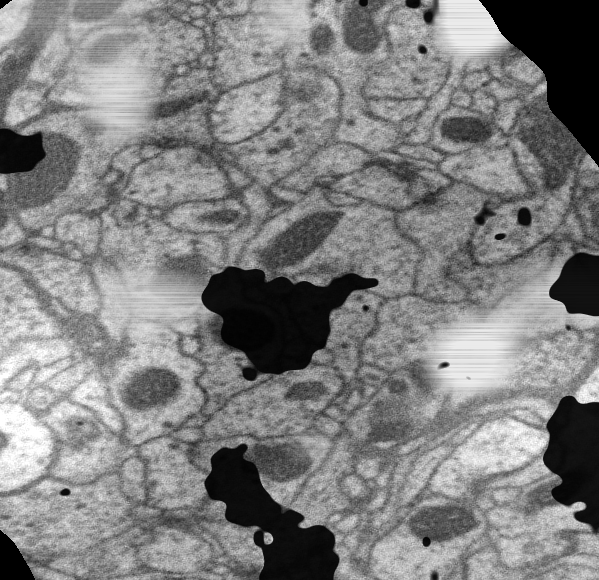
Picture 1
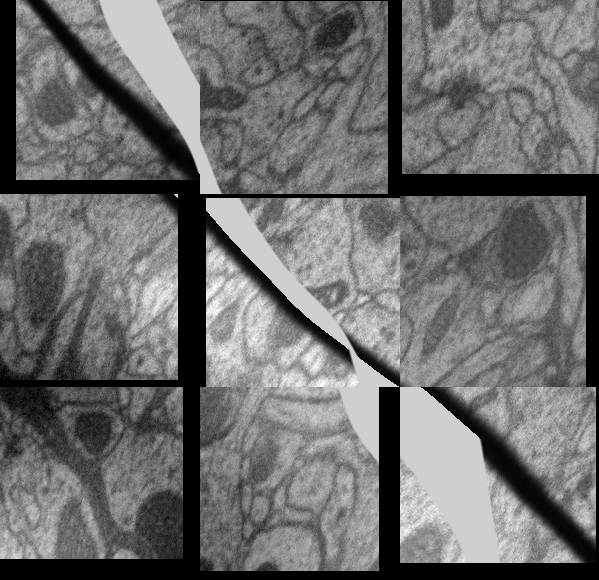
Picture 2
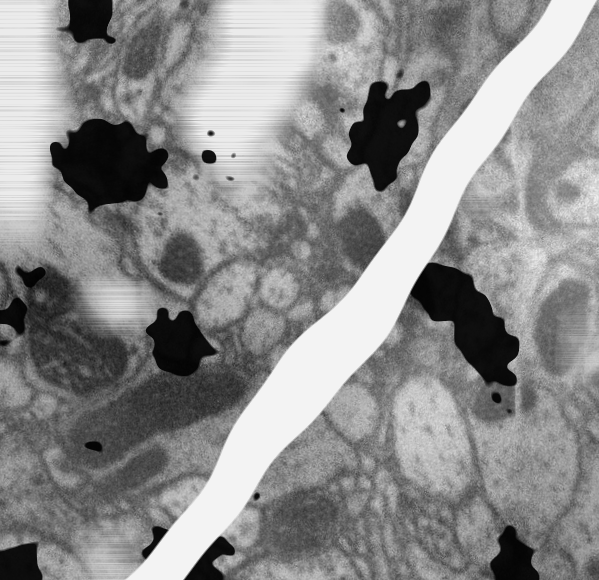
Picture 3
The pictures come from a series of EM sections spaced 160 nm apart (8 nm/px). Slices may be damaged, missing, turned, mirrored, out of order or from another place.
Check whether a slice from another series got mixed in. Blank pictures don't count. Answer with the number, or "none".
3

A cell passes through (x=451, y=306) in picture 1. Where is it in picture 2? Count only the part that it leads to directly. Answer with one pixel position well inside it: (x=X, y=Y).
(x=458, y=205)

